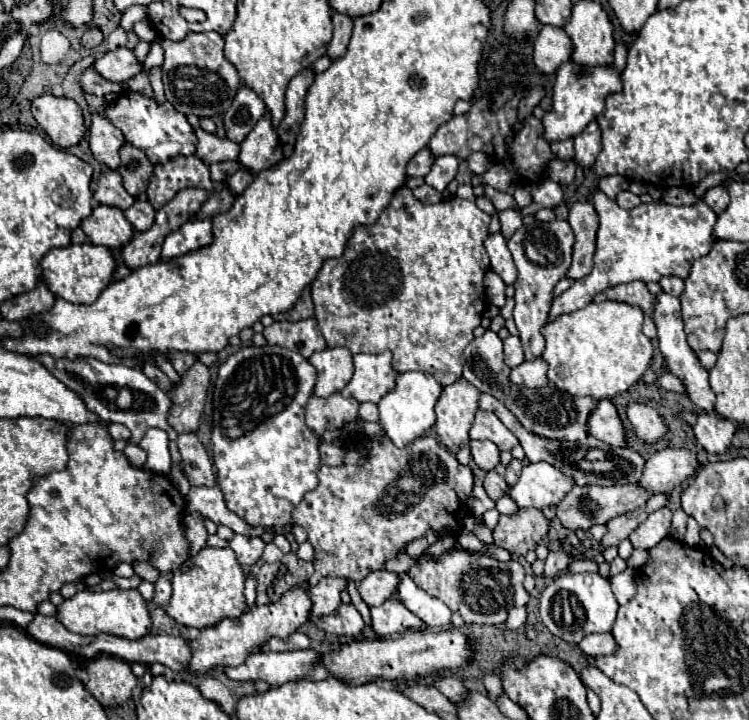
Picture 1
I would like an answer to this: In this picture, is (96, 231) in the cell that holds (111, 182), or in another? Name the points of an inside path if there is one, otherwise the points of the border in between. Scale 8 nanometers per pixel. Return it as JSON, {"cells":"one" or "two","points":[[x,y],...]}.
{"cells":"two","points":[[93,204],[106,204],[107,206],[117,206],[117,208],[121,208],[121,210],[124,211]]}

